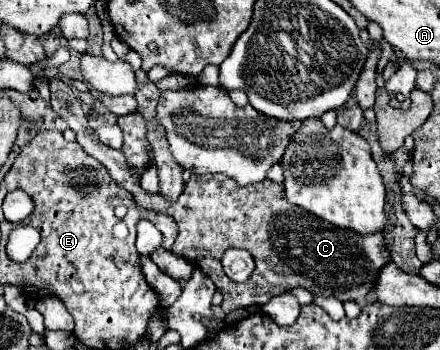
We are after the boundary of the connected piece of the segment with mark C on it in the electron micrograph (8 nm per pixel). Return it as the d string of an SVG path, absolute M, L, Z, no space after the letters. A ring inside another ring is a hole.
M61 79L49 81L51 89L51 107L67 121L67 125L77 133L77 143L87 155L97 159L107 167L109 175L133 193L135 201L153 211L167 213L175 219L179 235L173 245L173 253L189 259L195 267L211 277L217 289L223 291L221 309L225 313L247 309L251 305L263 305L275 295L281 295L293 287L303 287L313 295L337 297L341 303L355 301L365 303L367 295L377 283L377 273L389 263L389 249L385 247L383 233L359 235L349 229L341 229L313 217L313 213L287 203L283 185L277 185L269 179L259 181L257 185L241 187L231 177L217 175L191 175L185 183L183 193L175 203L167 203L163 195L151 195L141 189L137 177L129 173L129 167L123 159L123 153L103 145L89 119L85 115L83 103L77 93ZM239 247L247 249L255 259L255 271L245 283L231 281L221 267L221 257L227 249Z

